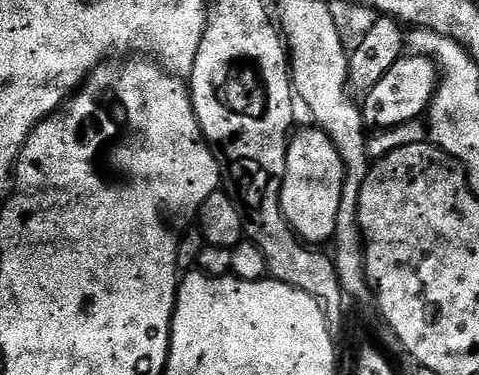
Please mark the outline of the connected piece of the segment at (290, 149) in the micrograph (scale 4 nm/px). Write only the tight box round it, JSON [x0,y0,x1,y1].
[279,126,343,245]

